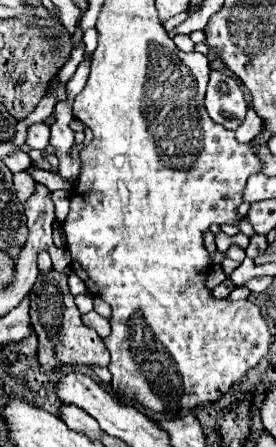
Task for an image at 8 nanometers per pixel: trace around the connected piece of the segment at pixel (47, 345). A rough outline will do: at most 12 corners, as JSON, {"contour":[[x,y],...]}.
{"contour":[[67,274],[37,278],[39,364],[107,366],[109,352],[81,314]]}

